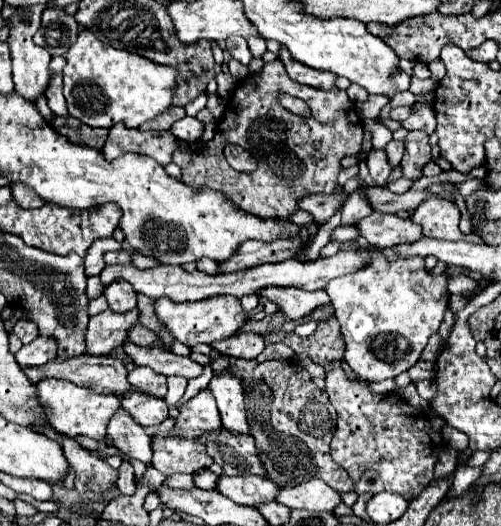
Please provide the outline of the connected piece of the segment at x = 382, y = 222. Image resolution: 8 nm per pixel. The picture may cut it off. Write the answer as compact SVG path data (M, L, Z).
M372 211L370 217L358 221L356 229L372 247L394 247L400 243L412 243L422 239L422 227L412 223L410 219L378 211Z

